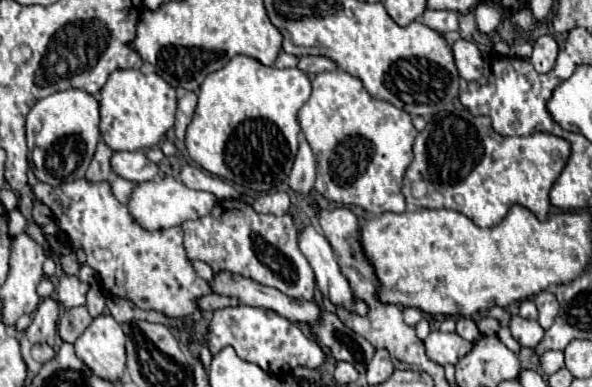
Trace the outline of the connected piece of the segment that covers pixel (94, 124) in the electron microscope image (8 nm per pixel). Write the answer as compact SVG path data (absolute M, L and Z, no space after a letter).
M68 89L40 99L26 117L26 141L32 159L34 175L48 185L62 185L82 179L100 139L100 105L98 101L80 89Z

